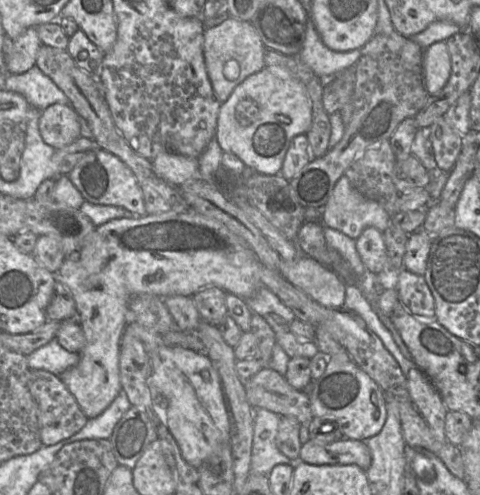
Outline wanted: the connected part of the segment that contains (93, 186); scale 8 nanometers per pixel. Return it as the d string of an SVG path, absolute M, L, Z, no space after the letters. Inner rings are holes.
M101 148L94 153L82 158L68 174L84 199L93 204L123 207L141 216L148 215L142 190L132 170L120 158L107 150Z

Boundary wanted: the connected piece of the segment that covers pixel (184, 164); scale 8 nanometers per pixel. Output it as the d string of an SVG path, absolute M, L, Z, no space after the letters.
M162 152L151 163L155 174L175 187L198 178L199 158L196 157Z

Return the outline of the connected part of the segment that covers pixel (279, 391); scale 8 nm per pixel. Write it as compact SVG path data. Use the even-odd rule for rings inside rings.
M264 367L243 381L248 403L254 409L267 409L280 416L292 416L308 425L314 418L306 392L294 389L277 371Z

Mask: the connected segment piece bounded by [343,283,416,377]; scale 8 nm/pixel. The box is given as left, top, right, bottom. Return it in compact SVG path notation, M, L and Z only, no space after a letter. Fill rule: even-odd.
M346 283L346 295L343 307L349 309L364 319L367 326L377 334L384 346L396 359L403 374L407 377L411 368L416 367L413 361L408 360L395 343L391 332L380 320L376 309L363 295L360 288L354 283Z

